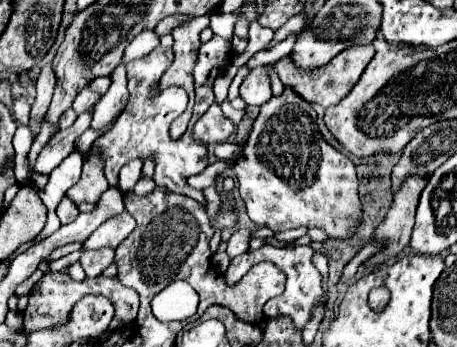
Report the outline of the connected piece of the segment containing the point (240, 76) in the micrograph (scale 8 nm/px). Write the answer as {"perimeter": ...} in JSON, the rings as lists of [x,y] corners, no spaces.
{"perimeter":[[[246,66],[241,67],[236,76],[234,77],[229,90],[228,90],[228,99],[232,100],[239,96],[239,87],[242,83],[242,81],[245,79],[246,75],[250,72],[250,68],[247,68]]]}

